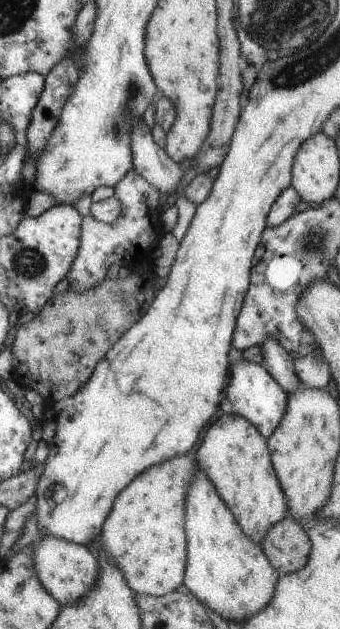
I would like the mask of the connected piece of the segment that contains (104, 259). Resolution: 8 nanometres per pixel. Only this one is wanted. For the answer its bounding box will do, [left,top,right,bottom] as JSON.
[65,168,166,293]

